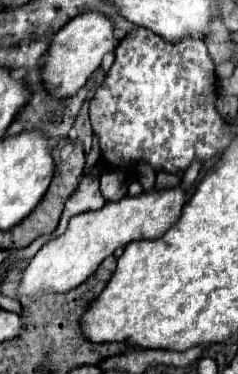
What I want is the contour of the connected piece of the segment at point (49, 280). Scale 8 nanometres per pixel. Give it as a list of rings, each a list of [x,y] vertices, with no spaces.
[[[174,187],[174,189],[164,189],[164,191],[150,191],[150,193],[142,193],[138,197],[124,197],[116,203],[106,203],[102,209],[98,211],[86,211],[80,213],[76,217],[70,219],[68,229],[56,237],[50,239],[32,259],[30,263],[24,267],[20,283],[18,283],[18,295],[16,301],[20,301],[22,297],[38,297],[44,293],[68,293],[72,289],[76,289],[78,285],[82,285],[90,275],[94,275],[94,271],[98,269],[98,265],[112,255],[118,247],[126,247],[132,241],[154,241],[160,239],[162,233],[166,233],[174,221],[178,221],[180,211],[184,207],[184,191],[182,187]]]

